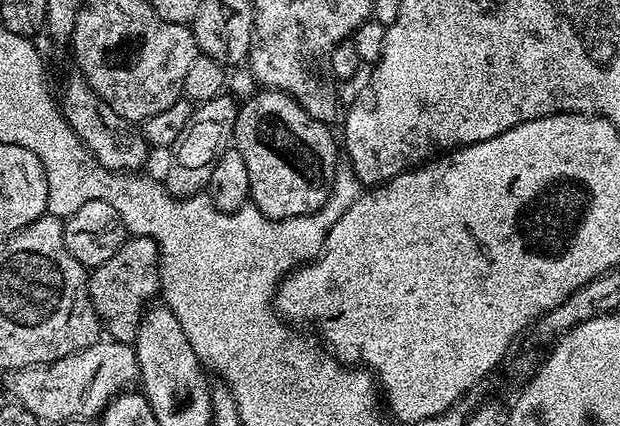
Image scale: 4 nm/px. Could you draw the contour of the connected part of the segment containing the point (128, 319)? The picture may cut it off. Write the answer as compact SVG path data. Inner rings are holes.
M131 236L123 241L123 245L101 266L97 266L90 273L89 287L91 300L95 304L95 311L105 321L112 337L126 341L134 337L139 328L139 322L143 318L145 306L152 303L151 300L161 288L159 279L159 247L148 236Z

